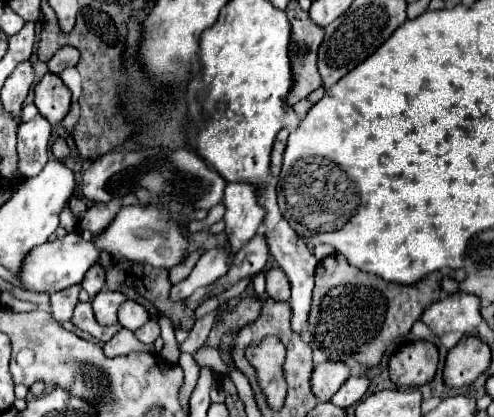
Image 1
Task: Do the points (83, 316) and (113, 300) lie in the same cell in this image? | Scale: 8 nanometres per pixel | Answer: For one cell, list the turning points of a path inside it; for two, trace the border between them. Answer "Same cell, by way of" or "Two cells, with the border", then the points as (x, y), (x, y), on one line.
Two cells, with the border (91, 299), (94, 316), (96, 317), (98, 324), (101, 324), (105, 327), (112, 327), (119, 323)

